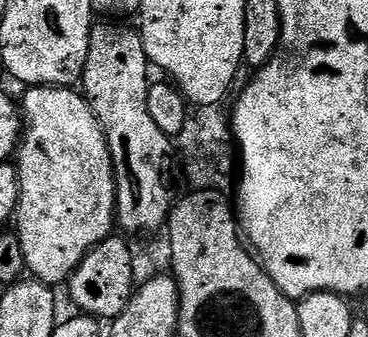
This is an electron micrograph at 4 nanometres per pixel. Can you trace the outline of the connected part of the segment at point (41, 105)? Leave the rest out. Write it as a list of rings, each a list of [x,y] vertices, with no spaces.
[[[40,85],[25,90],[26,98],[20,101],[20,109],[28,118],[28,124],[24,129],[24,136],[20,142],[20,148],[16,153],[16,168],[18,170],[18,212],[16,214],[16,232],[20,239],[20,247],[24,251],[27,270],[37,280],[51,287],[69,282],[70,276],[76,271],[78,265],[82,264],[89,253],[94,250],[100,242],[111,236],[116,229],[116,206],[118,194],[114,183],[114,165],[110,161],[110,147],[106,143],[106,135],[102,131],[102,124],[94,113],[91,102],[87,101],[81,92],[70,87],[55,87],[52,85]]]

